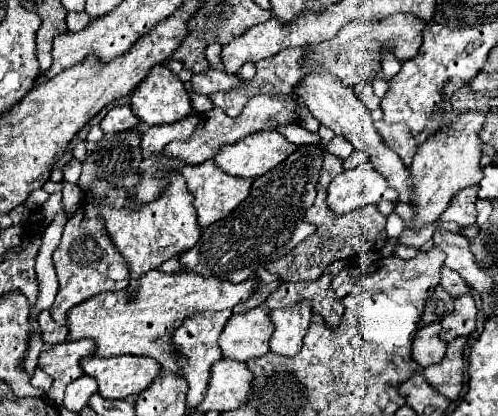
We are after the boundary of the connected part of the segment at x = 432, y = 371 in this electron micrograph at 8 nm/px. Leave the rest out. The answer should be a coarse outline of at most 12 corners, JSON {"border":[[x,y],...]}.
{"border":[[455,338],[423,376],[439,394],[457,400],[463,386],[463,346]]}

